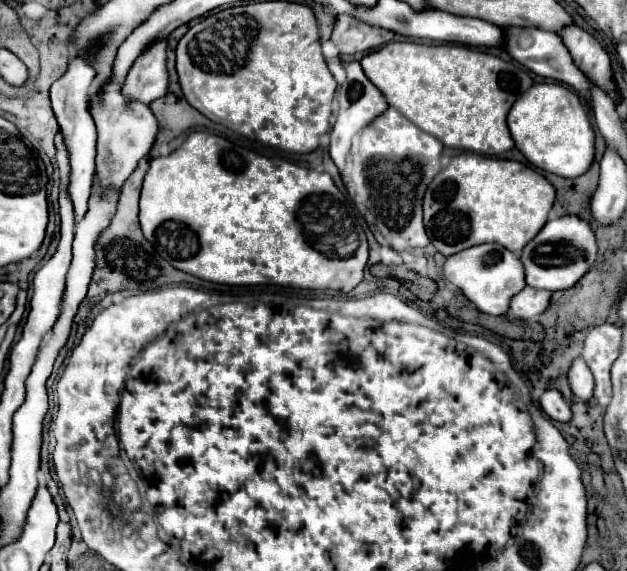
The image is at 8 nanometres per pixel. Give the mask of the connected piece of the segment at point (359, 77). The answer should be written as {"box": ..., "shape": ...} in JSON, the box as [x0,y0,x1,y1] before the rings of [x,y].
{"box":[330,61,388,171],"shape":[[[352,61],[348,63],[346,67],[346,83],[340,87],[340,95],[338,95],[338,103],[340,103],[340,111],[338,111],[338,119],[332,127],[332,133],[330,133],[330,157],[332,161],[336,163],[336,167],[342,171],[344,165],[346,165],[346,157],[348,157],[348,151],[350,151],[350,145],[352,145],[352,137],[356,133],[360,133],[360,129],[364,129],[364,125],[370,125],[380,113],[384,113],[388,109],[382,93],[366,79],[366,75],[362,73],[362,67],[358,61]]]}

